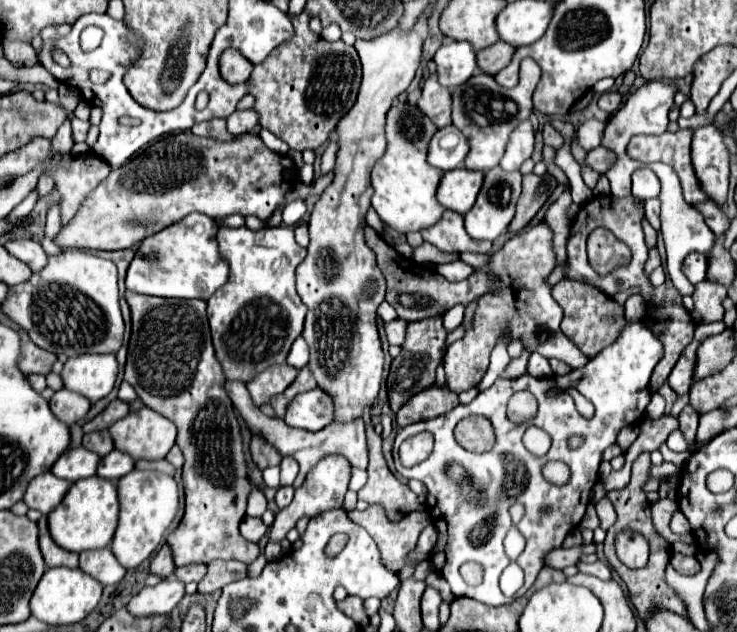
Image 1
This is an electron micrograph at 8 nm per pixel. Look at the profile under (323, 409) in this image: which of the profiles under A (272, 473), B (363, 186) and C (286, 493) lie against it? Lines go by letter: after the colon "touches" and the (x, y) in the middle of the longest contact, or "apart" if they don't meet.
A: apart
B: touches (333, 400)
C: apart

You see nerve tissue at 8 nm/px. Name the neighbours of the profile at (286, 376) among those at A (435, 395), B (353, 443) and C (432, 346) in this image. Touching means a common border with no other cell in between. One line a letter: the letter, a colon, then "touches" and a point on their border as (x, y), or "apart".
A: apart
B: touches (250, 396)
C: apart

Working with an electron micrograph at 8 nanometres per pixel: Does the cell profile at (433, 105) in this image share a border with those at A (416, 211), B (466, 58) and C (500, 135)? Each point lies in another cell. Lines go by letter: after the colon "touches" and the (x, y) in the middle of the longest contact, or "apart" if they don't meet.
A: touches (427, 116)
B: touches (439, 83)
C: touches (451, 106)

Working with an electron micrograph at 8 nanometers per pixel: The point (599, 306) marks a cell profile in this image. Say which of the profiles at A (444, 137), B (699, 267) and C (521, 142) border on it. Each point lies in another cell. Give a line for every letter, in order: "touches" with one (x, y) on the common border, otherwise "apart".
A: apart
B: apart
C: apart

